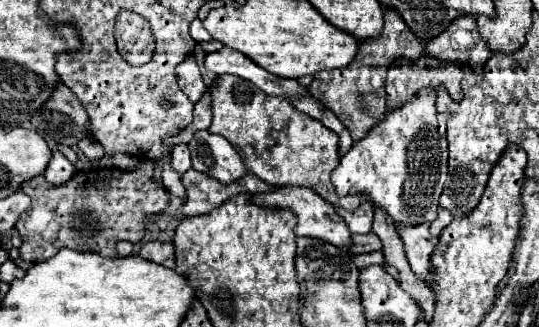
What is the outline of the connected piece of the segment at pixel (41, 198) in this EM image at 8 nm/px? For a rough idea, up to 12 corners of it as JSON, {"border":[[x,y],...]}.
{"border":[[155,165],[93,167],[25,183],[21,257],[117,257],[169,191]]}

